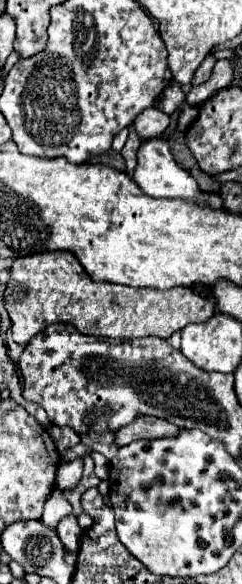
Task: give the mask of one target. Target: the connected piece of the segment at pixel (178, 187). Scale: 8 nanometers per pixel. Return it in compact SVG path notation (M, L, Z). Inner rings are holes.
M149 138L143 140L139 150L137 150L137 166L133 172L133 180L137 182L137 186L153 196L153 198L183 198L183 200L197 200L197 202L207 202L211 208L223 210L221 206L221 196L219 194L205 194L197 188L197 182L193 180L193 176L183 170L175 160L173 154L169 152L169 146L163 138Z

